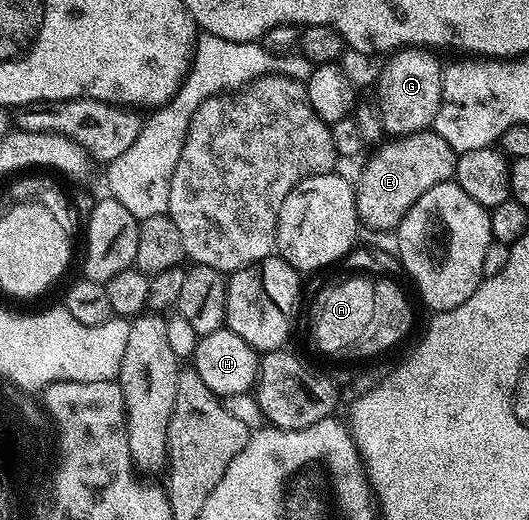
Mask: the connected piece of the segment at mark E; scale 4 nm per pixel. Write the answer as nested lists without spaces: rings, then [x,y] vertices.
[[[432,128],[427,130],[419,130],[413,134],[401,134],[399,136],[389,137],[387,140],[381,141],[379,145],[375,147],[371,152],[372,155],[367,155],[364,158],[364,167],[362,168],[361,178],[354,183],[354,189],[356,191],[356,212],[361,223],[364,222],[372,230],[388,230],[388,232],[395,231],[396,227],[399,226],[400,221],[406,216],[406,212],[410,212],[410,208],[418,200],[418,196],[422,196],[422,192],[430,192],[430,188],[434,188],[434,184],[442,184],[443,182],[451,182],[456,176],[456,159],[458,157],[454,148],[450,148],[442,136],[435,133]]]

